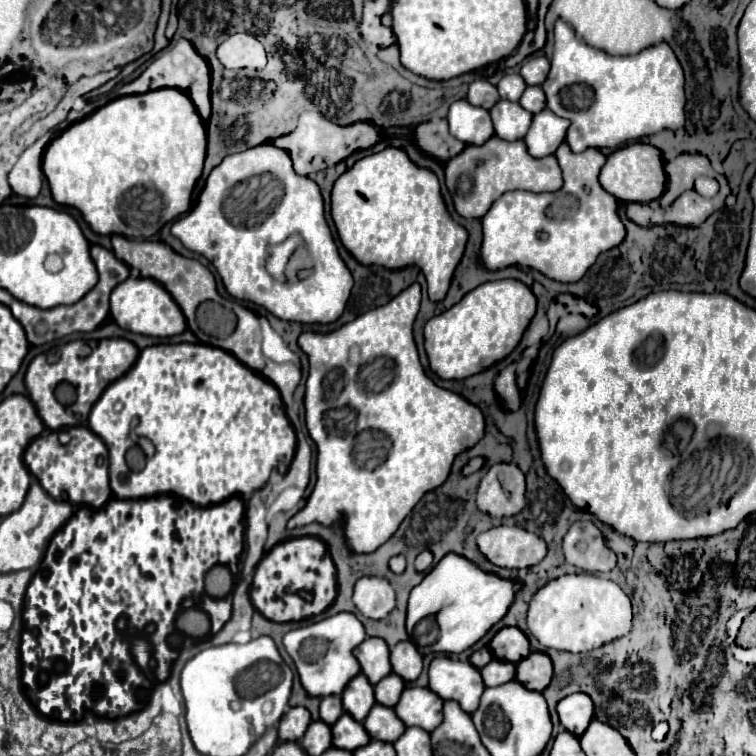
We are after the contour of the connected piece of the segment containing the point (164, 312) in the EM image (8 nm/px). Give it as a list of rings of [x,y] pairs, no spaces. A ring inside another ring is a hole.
[[[128,278],[122,284],[118,284],[118,288],[114,288],[110,296],[110,316],[122,330],[154,338],[168,338],[186,330],[182,310],[176,306],[172,296],[162,288],[162,284],[148,278]]]

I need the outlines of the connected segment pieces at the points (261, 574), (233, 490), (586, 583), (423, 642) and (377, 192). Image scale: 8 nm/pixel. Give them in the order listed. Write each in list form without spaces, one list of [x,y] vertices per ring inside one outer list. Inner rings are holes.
[[[304,536],[276,544],[258,564],[250,586],[254,608],[272,622],[298,622],[324,612],[336,598],[336,568],[322,540]]]
[[[186,342],[144,348],[136,364],[98,398],[90,412],[88,428],[108,446],[110,488],[116,498],[144,498],[174,492],[198,506],[208,506],[228,500],[234,494],[250,496],[268,482],[272,470],[284,474],[296,450],[296,434],[286,418],[278,390],[268,380],[220,348]],[[134,416],[140,420],[136,434],[156,446],[156,454],[146,460],[140,472],[132,472],[124,460],[132,444],[128,440],[128,428]]]
[[[566,574],[542,586],[528,604],[528,628],[546,648],[560,652],[592,652],[632,628],[632,608],[628,596],[610,580],[594,574]]]
[[[448,554],[412,590],[408,600],[406,630],[420,654],[460,654],[476,644],[510,608],[518,584],[482,572],[470,560]]]
[[[384,148],[382,152],[364,156],[350,170],[346,170],[332,188],[332,204],[330,216],[336,224],[340,242],[346,250],[362,264],[362,266],[384,266],[388,270],[400,270],[406,266],[418,266],[428,284],[428,298],[432,302],[444,300],[454,268],[458,266],[464,246],[468,240],[468,232],[456,224],[440,196],[438,178],[426,170],[418,168],[404,150],[400,148]]]

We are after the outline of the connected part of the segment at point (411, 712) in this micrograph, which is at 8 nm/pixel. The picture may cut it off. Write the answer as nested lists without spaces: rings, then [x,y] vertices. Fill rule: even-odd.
[[[408,686],[394,710],[406,726],[418,726],[432,732],[442,722],[442,704],[444,702],[432,690]]]

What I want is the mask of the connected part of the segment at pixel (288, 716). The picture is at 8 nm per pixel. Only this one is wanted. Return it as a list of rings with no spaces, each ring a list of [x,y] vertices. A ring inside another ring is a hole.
[[[302,706],[288,708],[278,722],[278,740],[280,742],[298,742],[310,724],[310,712]]]

